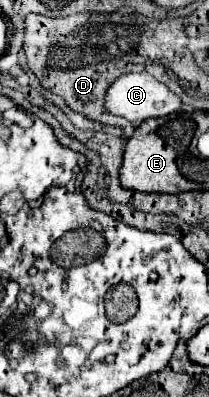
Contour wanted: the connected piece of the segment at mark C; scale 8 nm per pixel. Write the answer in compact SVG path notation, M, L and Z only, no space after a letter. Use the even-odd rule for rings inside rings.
M127 73L121 75L109 89L107 89L107 97L105 97L105 107L113 113L113 115L121 115L127 117L131 123L139 123L145 121L149 117L165 117L169 113L179 111L181 107L181 99L161 81L157 81L153 75L149 73Z

